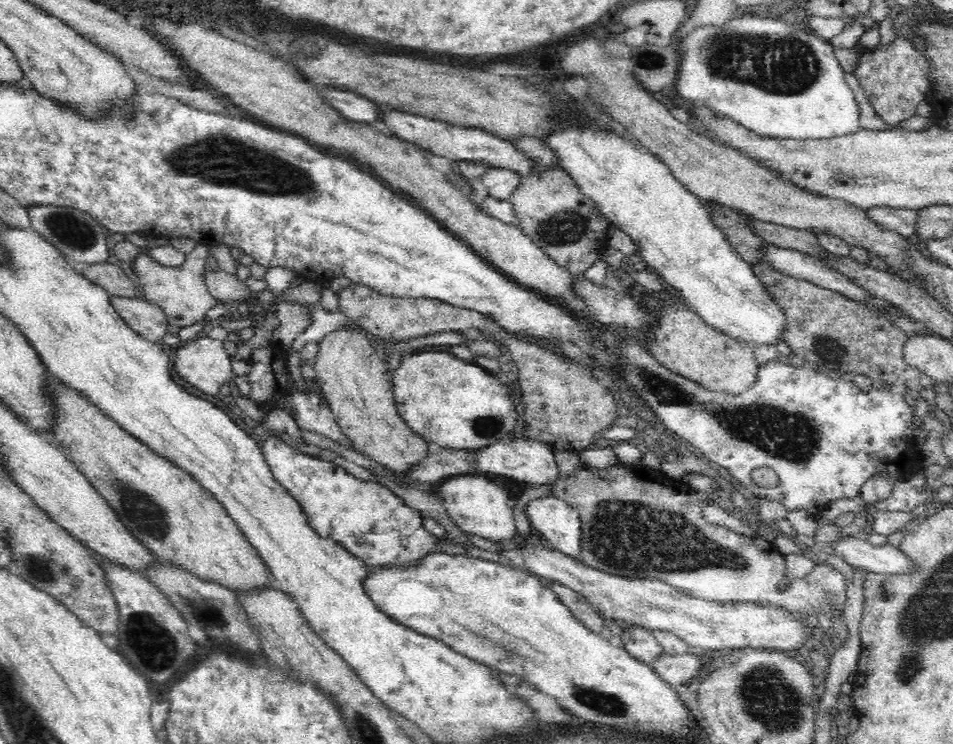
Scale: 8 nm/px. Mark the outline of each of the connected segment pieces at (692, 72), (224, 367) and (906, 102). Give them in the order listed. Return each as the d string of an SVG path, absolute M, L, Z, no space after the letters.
M744 14L740 18L734 18L730 22L726 22L724 26L694 26L687 28L686 31L680 32L676 41L676 49L681 58L679 76L675 80L676 90L680 97L693 101L696 106L708 107L722 117L728 117L734 120L737 124L756 132L756 135L771 137L771 138L790 138L790 139L832 139L840 136L847 136L854 132L859 132L860 110L856 98L850 86L845 82L842 66L839 64L834 55L834 47L825 39L817 37L814 32L802 30L799 26L788 25L783 21L776 19L774 15L768 14L764 18L760 16L750 16Z
M208 336L177 348L174 368L180 378L202 392L219 396L219 388L233 376L230 355L220 340Z
M897 35L888 46L880 43L877 47L866 48L859 57L859 64L852 74L888 129L902 128L903 120L914 116L920 102L926 100L931 92L930 64L923 52L914 47L910 38Z

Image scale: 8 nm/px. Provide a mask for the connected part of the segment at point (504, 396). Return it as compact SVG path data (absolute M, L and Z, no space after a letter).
M424 351L404 355L401 358L400 367L393 371L393 379L391 383L397 411L400 413L400 416L406 421L406 424L412 429L412 432L421 436L425 441L437 449L466 449L476 451L477 449L495 443L496 440L506 440L508 435L512 434L514 426L516 426L517 414L516 411L514 411L514 403L510 401L509 389L504 386L504 383L502 383L498 377L487 371L485 368L482 368L478 364L462 360L461 358L458 358L456 354L450 355L450 353L444 351Z

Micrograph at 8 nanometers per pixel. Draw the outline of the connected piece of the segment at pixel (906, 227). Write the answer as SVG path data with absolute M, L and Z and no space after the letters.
M876 206L876 208L866 209L865 212L872 221L878 223L886 231L894 231L905 237L912 236L916 232L918 209Z

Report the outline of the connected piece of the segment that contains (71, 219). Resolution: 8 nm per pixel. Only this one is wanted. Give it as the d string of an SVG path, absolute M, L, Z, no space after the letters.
M53 205L29 206L29 217L33 229L53 244L65 258L76 266L108 262L110 249L103 227L94 217L76 208Z

